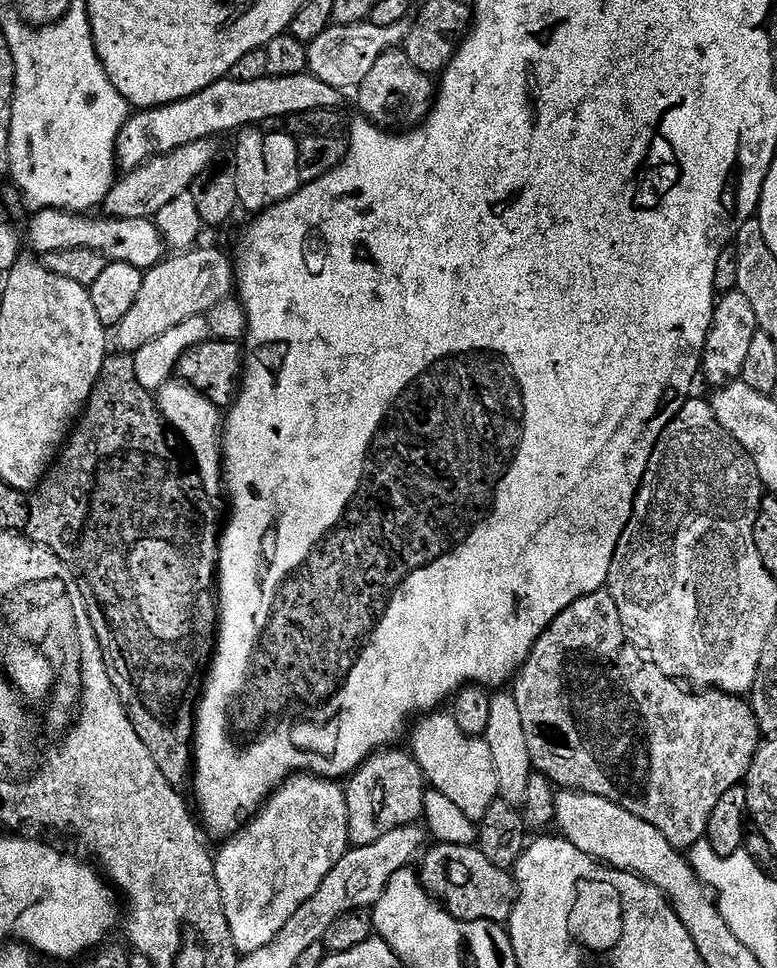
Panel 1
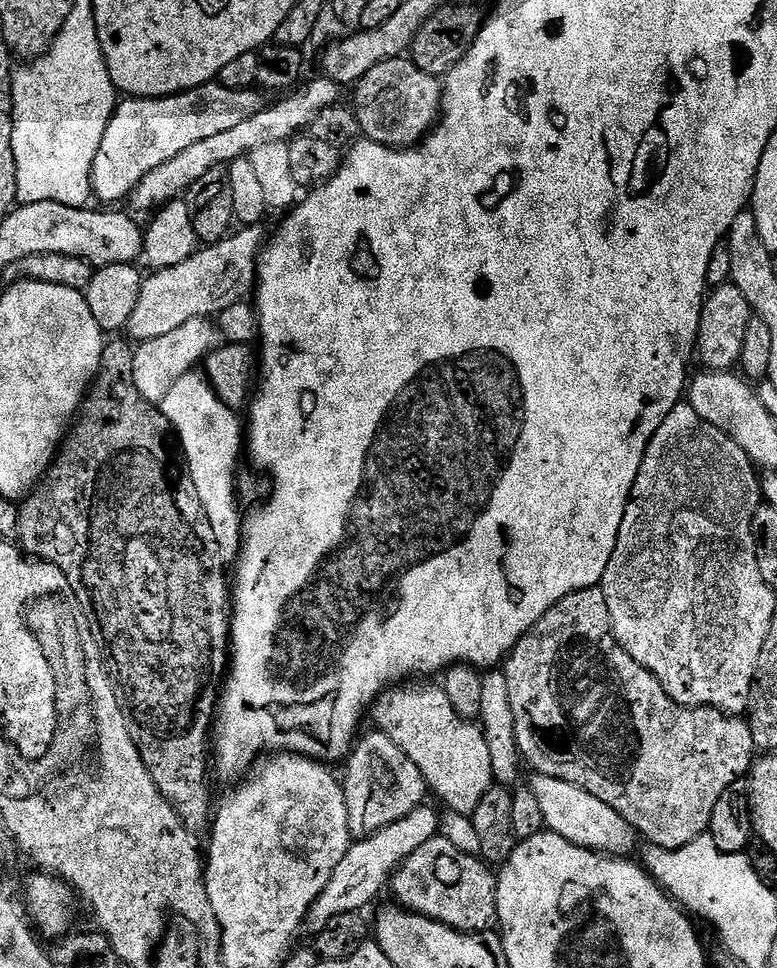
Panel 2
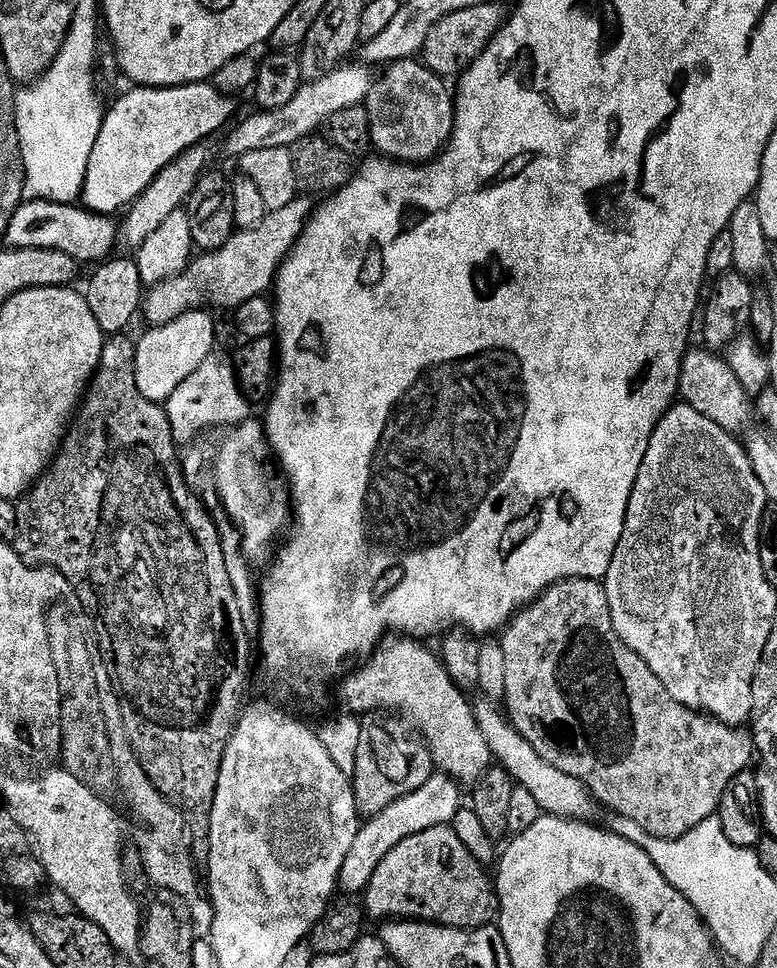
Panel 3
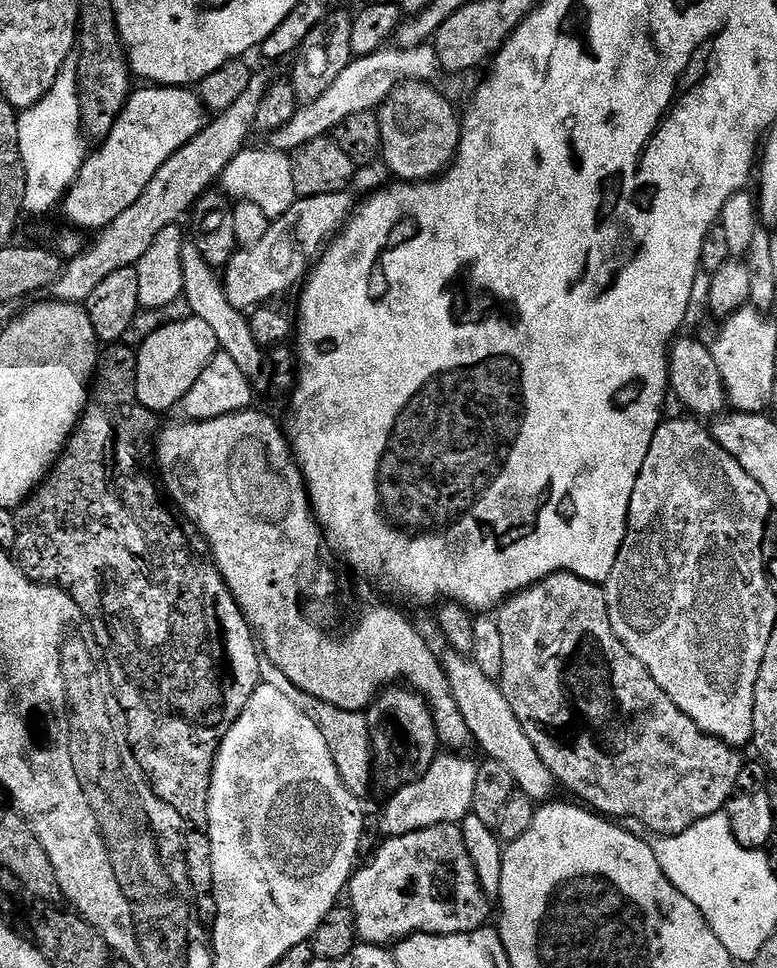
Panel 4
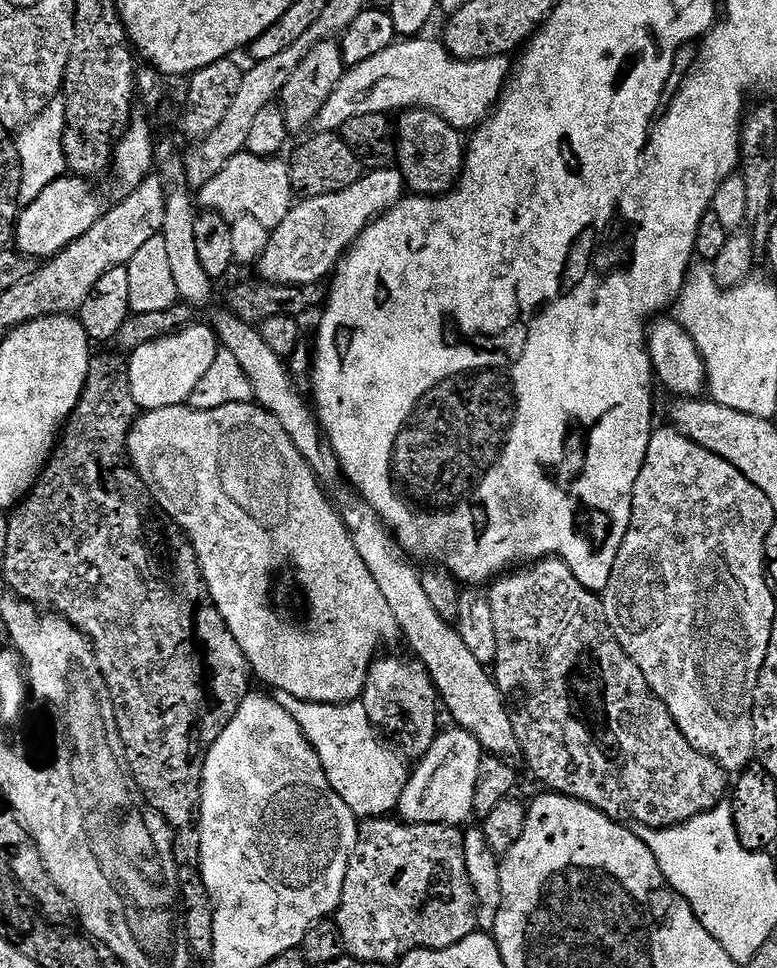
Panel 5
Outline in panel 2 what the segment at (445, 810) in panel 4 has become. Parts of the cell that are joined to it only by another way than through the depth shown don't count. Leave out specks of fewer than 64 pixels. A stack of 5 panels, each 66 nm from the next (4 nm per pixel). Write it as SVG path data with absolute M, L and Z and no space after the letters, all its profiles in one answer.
M418 807L410 814L406 814L406 818L382 830L365 835L348 847L348 852L342 858L342 862L338 862L334 874L330 876L326 890L318 894L314 906L308 911L306 928L307 931L310 930L309 933L320 932L322 926L326 926L330 918L338 918L338 914L347 914L350 910L369 907L373 903L371 900L383 888L389 887L396 869L403 864L404 860L410 858L410 854L414 854L418 846L430 842L430 838L434 838L441 831L441 813L439 811L436 813L434 809L428 807Z

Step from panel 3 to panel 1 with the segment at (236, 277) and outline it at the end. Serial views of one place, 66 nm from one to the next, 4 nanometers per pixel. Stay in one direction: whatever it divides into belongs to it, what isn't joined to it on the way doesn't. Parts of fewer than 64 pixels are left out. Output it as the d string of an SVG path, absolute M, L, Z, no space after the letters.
M193 247L183 254L172 254L144 272L142 290L126 318L114 329L114 344L121 353L135 354L146 342L154 342L158 334L166 334L186 318L203 316L218 302L233 295L236 284L234 260L216 248Z

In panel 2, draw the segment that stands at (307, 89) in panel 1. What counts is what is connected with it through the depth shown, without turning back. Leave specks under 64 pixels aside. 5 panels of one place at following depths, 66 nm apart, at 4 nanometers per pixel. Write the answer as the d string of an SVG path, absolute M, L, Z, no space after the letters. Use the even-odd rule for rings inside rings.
M213 82L203 84L201 88L189 88L187 92L175 92L173 96L141 96L139 98L124 98L117 103L116 112L106 126L106 134L102 136L102 146L98 148L93 168L92 190L95 199L105 200L112 204L115 200L127 201L132 192L150 174L162 166L162 162L170 162L174 154L182 154L194 142L202 142L202 138L210 138L214 134L222 134L222 130L230 130L246 118L254 118L266 106L265 93L250 88L229 88L227 84ZM120 140L136 140L136 152L120 152Z

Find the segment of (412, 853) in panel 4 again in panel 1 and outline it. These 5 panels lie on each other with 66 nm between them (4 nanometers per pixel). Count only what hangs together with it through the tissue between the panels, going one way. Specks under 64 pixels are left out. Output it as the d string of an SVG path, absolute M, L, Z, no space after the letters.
M437 843L436 848L429 847L427 851L423 853L422 859L419 861L420 864L420 880L424 883L424 888L429 892L430 895L433 896L433 901L439 902L447 912L449 912L454 918L458 918L459 920L489 920L492 924L503 925L507 920L512 916L512 905L516 903L516 881L514 879L513 873L511 871L505 870L503 868L499 868L498 866L494 866L494 862L490 862L490 858L486 858L486 854L482 854L480 852L479 847L470 845L470 844L442 844Z

